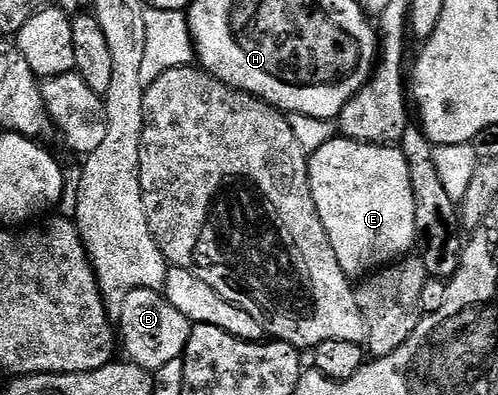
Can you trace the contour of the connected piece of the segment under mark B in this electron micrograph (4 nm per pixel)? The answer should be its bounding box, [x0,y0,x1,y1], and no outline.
[118,289,193,373]

